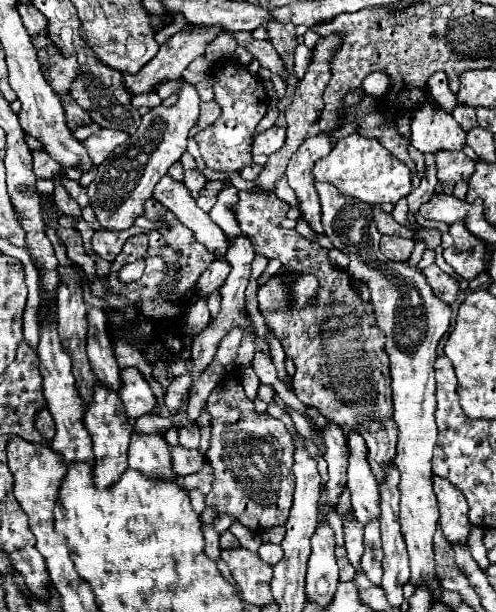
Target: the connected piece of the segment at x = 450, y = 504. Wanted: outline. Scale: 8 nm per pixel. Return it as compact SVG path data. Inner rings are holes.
M433 475L433 491L439 505L439 525L451 543L465 543L469 535L467 501L463 493L447 479Z

